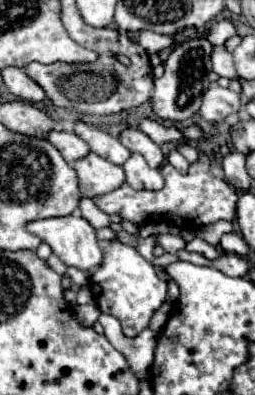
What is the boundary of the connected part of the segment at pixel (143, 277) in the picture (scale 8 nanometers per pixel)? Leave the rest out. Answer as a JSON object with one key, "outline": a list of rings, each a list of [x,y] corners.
{"outline":[[[109,241],[105,245],[103,263],[91,273],[89,287],[99,309],[117,317],[127,337],[139,335],[149,325],[151,315],[161,307],[167,297],[167,281],[161,281],[157,277],[153,263],[143,259],[135,247],[121,241]]]}

